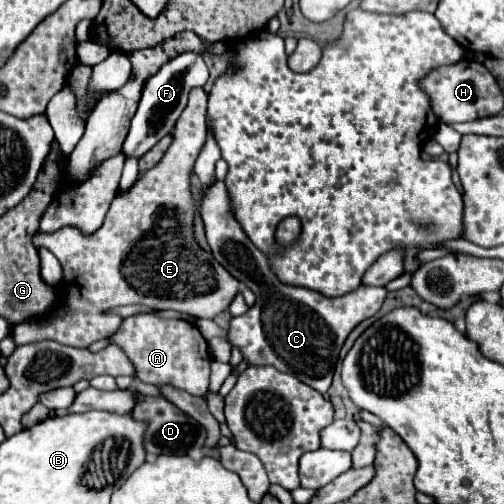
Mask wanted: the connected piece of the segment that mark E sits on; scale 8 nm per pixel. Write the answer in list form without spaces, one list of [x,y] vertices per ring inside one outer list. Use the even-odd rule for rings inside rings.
[[[193,89],[189,93],[189,103],[173,129],[173,143],[169,151],[163,155],[157,167],[145,171],[127,191],[119,191],[105,215],[103,225],[89,237],[81,235],[77,229],[63,227],[55,235],[35,235],[35,247],[47,247],[63,267],[63,279],[55,287],[57,291],[57,307],[67,307],[67,313],[51,319],[49,323],[39,321],[23,321],[13,325],[13,341],[17,347],[37,341],[57,341],[72,347],[89,347],[91,343],[109,337],[119,327],[119,315],[111,313],[113,307],[121,305],[143,305],[151,311],[183,311],[197,319],[213,319],[221,311],[229,307],[233,295],[239,291],[239,281],[229,275],[209,251],[203,251],[193,239],[193,215],[197,213],[197,205],[189,191],[189,175],[193,171],[195,159],[205,143],[205,115],[207,115],[207,95],[203,89]]]

